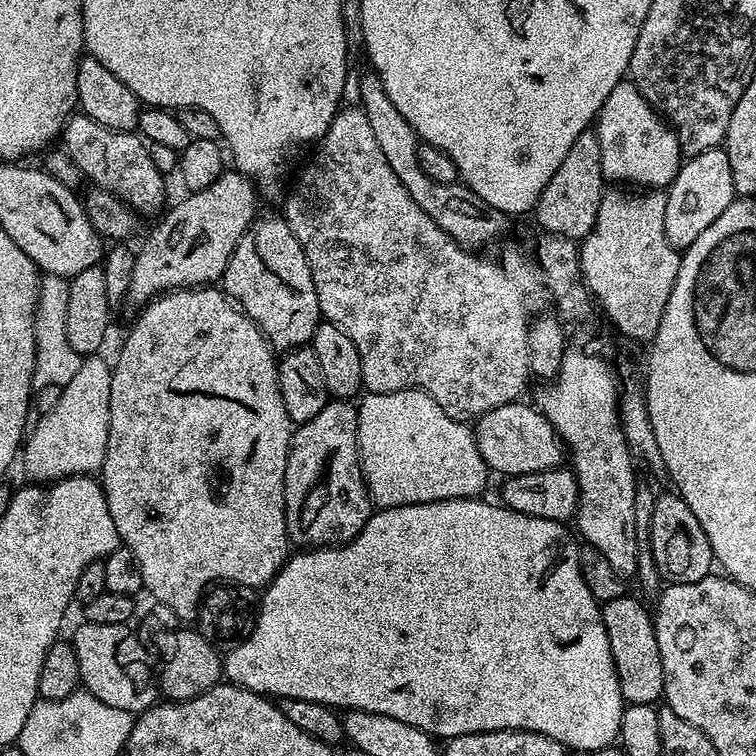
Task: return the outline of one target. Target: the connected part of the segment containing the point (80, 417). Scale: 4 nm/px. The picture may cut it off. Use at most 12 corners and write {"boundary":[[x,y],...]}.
{"boundary":[[85,357],[22,445],[47,486],[104,467],[112,367]]}

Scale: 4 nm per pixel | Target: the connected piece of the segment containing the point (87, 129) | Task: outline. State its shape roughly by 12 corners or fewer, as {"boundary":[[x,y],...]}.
{"boundary":[[86,115],[62,147],[95,187],[133,212],[165,207],[165,173],[136,132]]}

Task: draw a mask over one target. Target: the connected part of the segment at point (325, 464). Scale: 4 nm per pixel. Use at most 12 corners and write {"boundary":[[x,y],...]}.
{"boundary":[[332,398],[293,431],[288,539],[351,544],[374,511],[358,408]]}

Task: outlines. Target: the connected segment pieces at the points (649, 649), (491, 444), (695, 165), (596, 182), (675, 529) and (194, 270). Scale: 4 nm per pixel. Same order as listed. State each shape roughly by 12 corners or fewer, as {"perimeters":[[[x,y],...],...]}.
{"perimeters":[[[625,594],[600,613],[628,704],[664,694],[653,613]],[[503,404],[474,424],[478,454],[501,477],[565,463],[540,409]],[[727,151],[681,163],[666,195],[677,250],[737,199]],[[595,131],[580,135],[546,182],[534,217],[583,242],[606,191]],[[675,491],[657,495],[650,542],[673,584],[714,568],[694,510]],[[225,170],[139,245],[127,299],[215,285],[257,215]]]}

